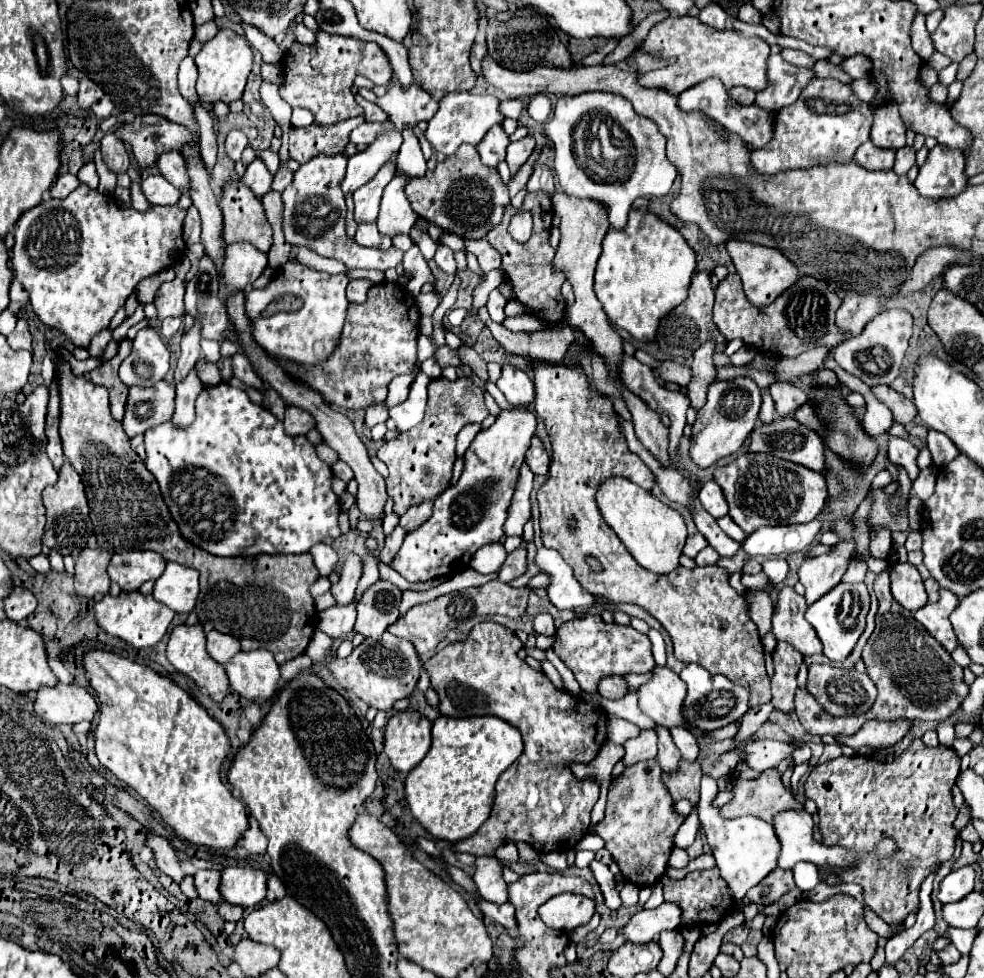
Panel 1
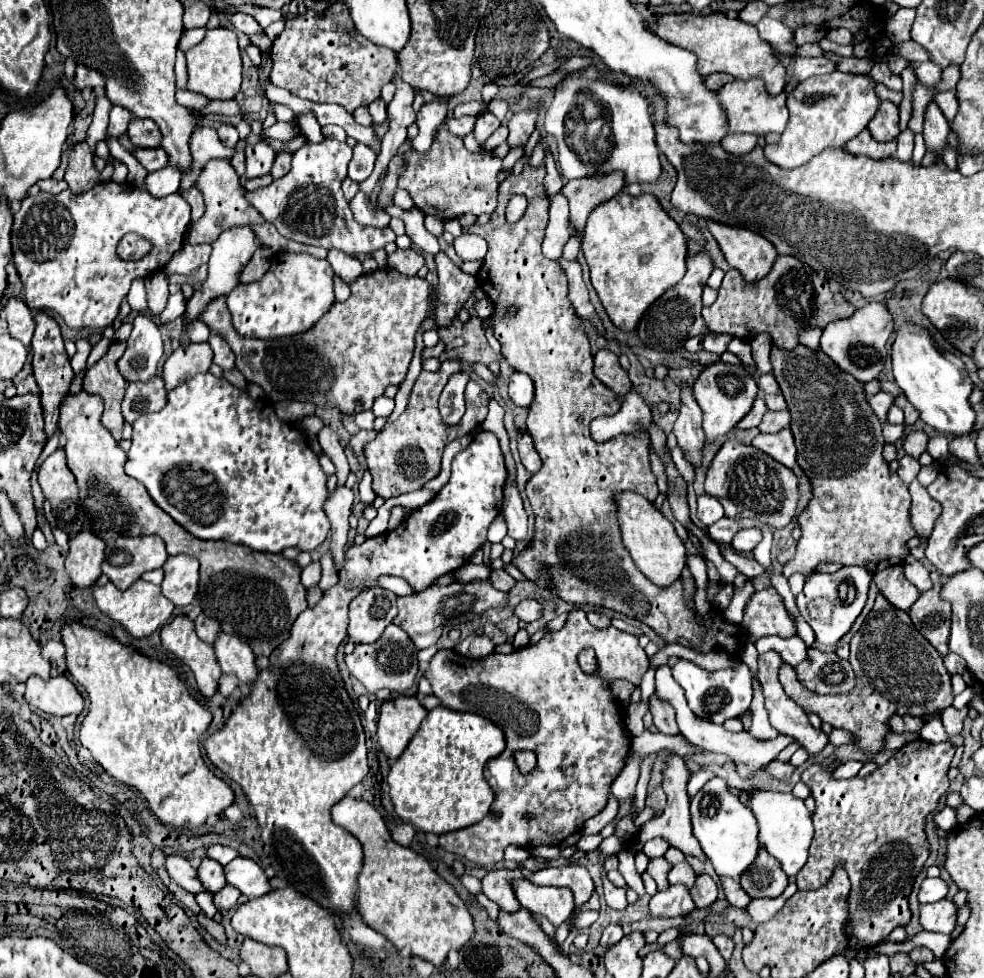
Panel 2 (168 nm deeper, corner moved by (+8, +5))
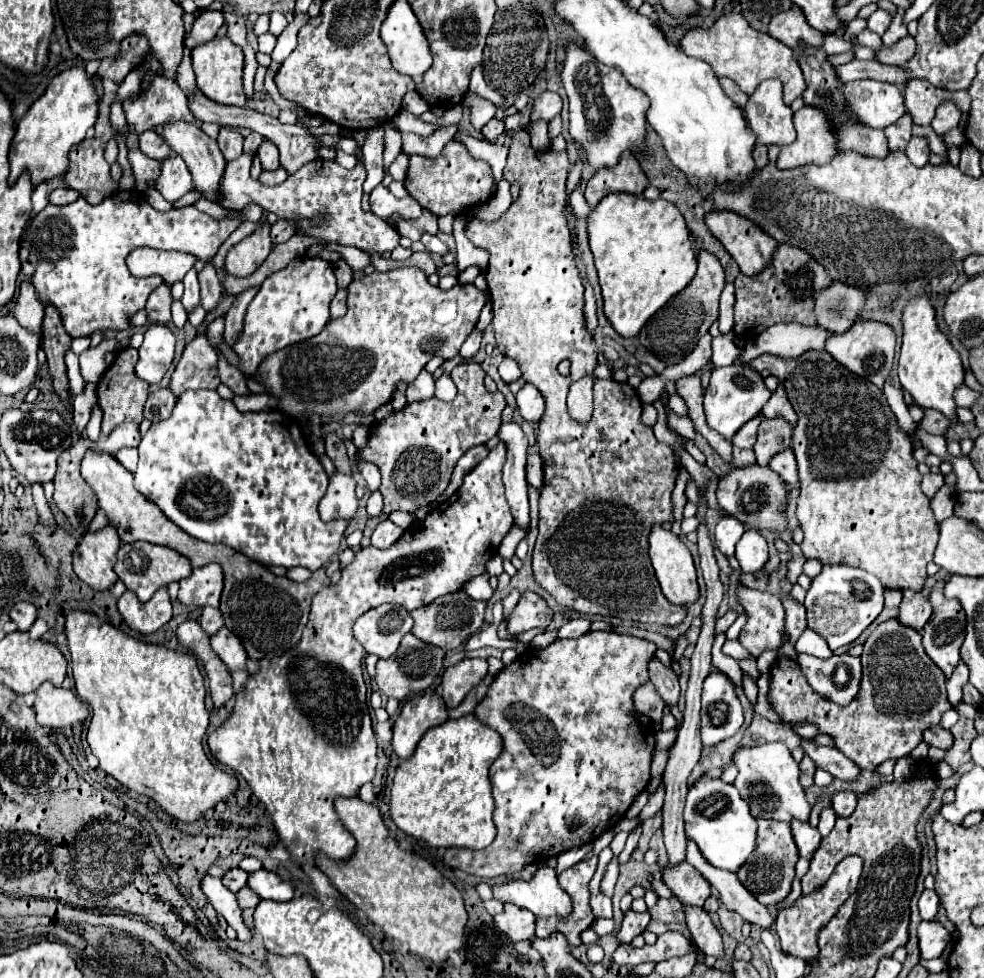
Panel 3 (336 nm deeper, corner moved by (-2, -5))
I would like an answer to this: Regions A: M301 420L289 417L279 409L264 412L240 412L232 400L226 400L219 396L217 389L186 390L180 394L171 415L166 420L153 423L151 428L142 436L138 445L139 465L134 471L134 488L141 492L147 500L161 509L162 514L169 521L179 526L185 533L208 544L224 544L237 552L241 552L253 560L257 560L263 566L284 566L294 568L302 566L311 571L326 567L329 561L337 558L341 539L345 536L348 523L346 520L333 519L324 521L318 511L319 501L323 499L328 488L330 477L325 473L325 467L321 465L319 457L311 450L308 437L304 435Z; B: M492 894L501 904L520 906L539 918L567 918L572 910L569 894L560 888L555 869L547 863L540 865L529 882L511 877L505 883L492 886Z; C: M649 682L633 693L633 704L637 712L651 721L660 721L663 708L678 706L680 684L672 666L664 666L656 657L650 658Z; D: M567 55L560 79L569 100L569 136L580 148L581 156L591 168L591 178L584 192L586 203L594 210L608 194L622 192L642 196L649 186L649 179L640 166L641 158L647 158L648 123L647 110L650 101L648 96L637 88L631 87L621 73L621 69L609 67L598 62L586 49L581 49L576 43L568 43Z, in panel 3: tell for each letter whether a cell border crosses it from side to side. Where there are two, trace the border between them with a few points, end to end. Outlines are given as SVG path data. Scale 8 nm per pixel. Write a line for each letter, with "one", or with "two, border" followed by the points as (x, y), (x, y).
A: one
B: one
C: two, border (650, 681), (657, 693), (665, 705)
D: two, border (639, 161), (631, 152), (626, 151), (615, 165), (597, 169), (593, 173)

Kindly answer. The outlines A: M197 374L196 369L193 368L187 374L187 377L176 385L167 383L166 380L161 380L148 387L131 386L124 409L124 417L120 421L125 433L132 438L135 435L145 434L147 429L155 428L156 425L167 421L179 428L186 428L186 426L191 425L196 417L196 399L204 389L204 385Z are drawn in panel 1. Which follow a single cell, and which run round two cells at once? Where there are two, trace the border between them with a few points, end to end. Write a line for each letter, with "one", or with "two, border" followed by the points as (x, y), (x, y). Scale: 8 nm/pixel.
A: two, border (175, 385), (174, 407), (170, 420)

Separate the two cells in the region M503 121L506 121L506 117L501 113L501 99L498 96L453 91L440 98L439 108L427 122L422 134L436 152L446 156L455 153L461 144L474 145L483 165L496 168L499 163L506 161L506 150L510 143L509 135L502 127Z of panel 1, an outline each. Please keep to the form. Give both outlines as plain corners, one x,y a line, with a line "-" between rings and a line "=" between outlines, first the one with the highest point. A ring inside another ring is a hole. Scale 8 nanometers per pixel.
453,91
439,100
439,108
427,122
423,137
431,143
436,152
452,155
461,144
479,145
487,131
495,125
503,125
505,115
501,113
501,99
491,94
473,94
470,91
=
495,125
489,129
476,146
483,165
496,168
499,163
506,161
506,150
510,143
509,135
505,133
502,125

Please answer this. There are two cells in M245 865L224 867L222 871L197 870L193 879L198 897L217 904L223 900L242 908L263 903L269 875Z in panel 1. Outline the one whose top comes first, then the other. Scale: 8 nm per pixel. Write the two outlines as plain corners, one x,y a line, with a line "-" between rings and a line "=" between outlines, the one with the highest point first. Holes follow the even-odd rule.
240,866
224,867
220,872
219,892
223,901
248,908
258,906
266,898
268,873
=
205,869
197,870
194,879
194,887
200,899
205,899
210,903
219,903
222,900
219,892
220,870

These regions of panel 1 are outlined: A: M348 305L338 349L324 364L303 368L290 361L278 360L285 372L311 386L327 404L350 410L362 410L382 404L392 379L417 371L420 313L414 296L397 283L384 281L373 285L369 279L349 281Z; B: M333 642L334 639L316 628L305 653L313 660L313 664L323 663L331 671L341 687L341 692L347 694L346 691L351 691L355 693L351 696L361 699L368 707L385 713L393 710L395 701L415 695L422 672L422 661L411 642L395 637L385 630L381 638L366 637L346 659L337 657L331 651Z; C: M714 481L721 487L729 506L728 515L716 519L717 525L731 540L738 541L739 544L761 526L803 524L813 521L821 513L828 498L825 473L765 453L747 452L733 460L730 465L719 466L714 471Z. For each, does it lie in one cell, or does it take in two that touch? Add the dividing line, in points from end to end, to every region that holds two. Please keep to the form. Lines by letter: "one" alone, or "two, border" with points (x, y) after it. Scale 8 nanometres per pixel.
A: two, border (372, 284), (366, 292), (366, 298), (363, 302), (350, 303)
B: one
C: two, border (728, 513), (728, 516), (746, 535)

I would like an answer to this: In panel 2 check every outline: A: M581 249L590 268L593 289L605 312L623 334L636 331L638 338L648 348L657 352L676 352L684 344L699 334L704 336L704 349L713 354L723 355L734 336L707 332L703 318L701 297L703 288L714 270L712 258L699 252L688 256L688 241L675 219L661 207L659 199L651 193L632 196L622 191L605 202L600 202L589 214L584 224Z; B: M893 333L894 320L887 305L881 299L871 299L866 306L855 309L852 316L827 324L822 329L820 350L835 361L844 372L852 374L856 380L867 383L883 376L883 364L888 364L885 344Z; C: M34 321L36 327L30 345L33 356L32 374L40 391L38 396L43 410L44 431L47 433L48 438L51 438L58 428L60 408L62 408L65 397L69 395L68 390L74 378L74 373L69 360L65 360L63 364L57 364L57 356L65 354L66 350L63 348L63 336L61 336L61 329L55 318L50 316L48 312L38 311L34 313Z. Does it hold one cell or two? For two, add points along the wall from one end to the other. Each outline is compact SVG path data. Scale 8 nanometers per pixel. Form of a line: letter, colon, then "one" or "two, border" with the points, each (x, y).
A: two, border (687, 255), (682, 278), (643, 312), (635, 329)
B: one
C: one

